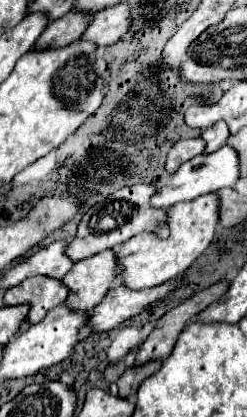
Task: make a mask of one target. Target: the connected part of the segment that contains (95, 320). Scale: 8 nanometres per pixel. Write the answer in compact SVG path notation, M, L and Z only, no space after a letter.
M171 280L161 286L153 286L151 290L129 290L123 284L115 286L107 292L107 296L91 310L87 318L87 328L91 332L107 332L117 328L125 320L137 316L149 304L167 296L169 290L175 290L179 280Z

